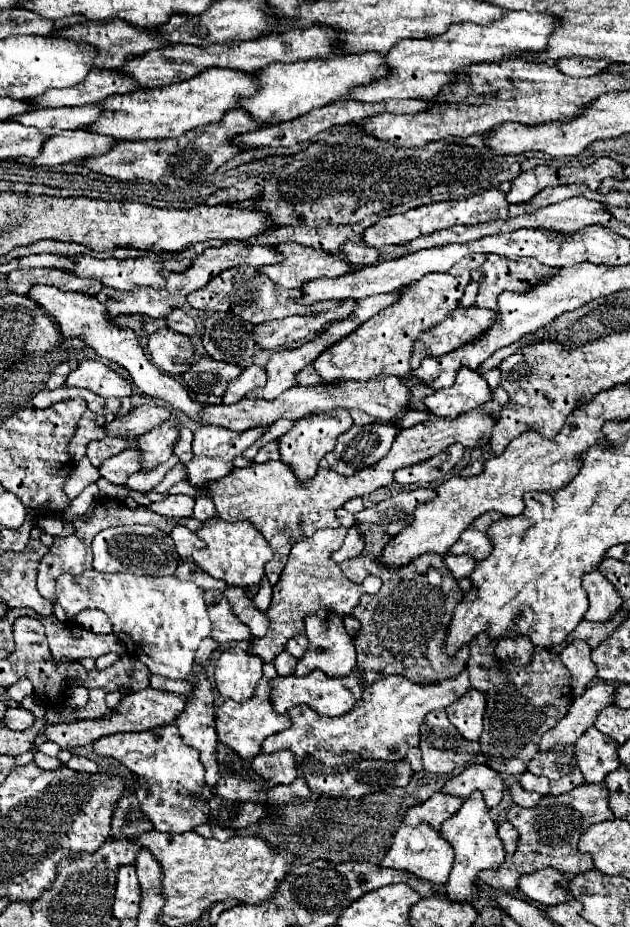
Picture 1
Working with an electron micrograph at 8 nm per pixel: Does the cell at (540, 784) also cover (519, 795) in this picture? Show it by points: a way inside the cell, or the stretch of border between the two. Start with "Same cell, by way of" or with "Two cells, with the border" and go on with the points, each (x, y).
Two cells, with the border (517, 779), (518, 783), (521, 783), (521, 786), (525, 788), (525, 790), (531, 792), (538, 792), (542, 795)

